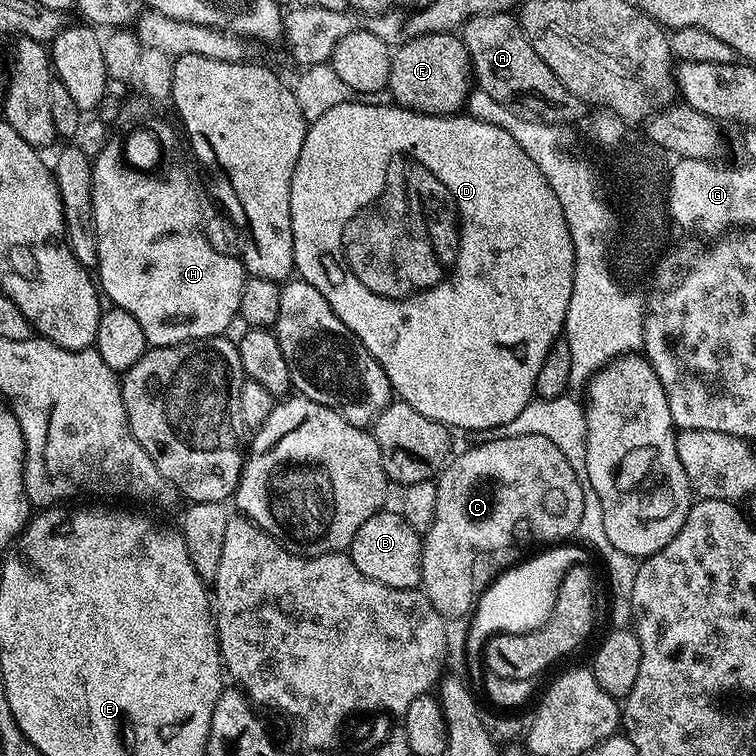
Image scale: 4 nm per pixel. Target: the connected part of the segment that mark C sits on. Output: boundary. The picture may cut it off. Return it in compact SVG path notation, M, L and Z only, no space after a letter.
M526 434L518 438L498 438L494 442L485 444L473 444L463 449L465 452L461 456L453 455L448 463L444 465L438 479L436 480L436 505L433 510L432 524L429 525L428 531L423 533L422 547L420 550L420 582L425 598L438 610L441 616L451 618L451 616L467 617L474 608L474 594L472 596L472 567L476 564L476 555L479 552L496 552L499 548L504 548L512 540L512 535L516 532L516 527L521 524L522 527L528 528L532 536L537 536L540 540L552 540L548 542L564 542L569 538L575 537L580 531L582 522L582 480L581 477L574 474L570 462L562 458L562 450L550 442L550 438L542 438L538 434Z

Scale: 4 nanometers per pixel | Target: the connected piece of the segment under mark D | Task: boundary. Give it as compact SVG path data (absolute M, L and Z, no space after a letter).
M349 102L334 106L333 109L326 110L321 117L308 124L308 133L302 142L302 154L298 154L298 162L294 166L294 174L290 182L290 222L292 223L292 233L294 234L294 269L295 275L304 280L322 298L326 298L328 305L338 314L338 318L360 341L360 345L375 358L382 366L386 378L392 384L392 391L399 399L404 400L418 414L426 414L426 418L434 418L438 422L448 425L452 430L486 430L494 426L502 426L510 422L510 418L521 412L522 406L526 406L534 399L534 389L538 370L542 367L542 358L550 350L550 346L555 340L561 339L564 331L564 319L566 310L570 306L570 294L574 290L575 276L575 246L572 244L570 230L568 229L566 218L563 216L562 206L559 205L558 198L550 194L547 180L542 176L542 171L526 156L518 142L498 126L492 126L487 122L475 120L467 114L453 114L450 116L426 116L423 112L414 112L410 108L388 105L368 105L359 102Z

